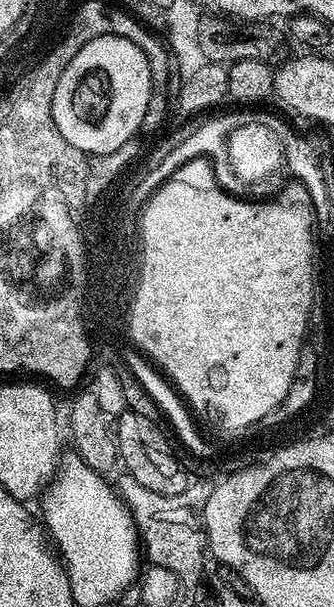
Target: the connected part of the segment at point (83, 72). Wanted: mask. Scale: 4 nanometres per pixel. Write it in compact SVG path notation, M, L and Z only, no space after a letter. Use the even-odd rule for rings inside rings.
M96 34L95 39L89 41L89 45L81 48L77 57L69 61L69 65L65 65L65 73L61 73L61 81L57 81L57 89L53 93L53 121L61 137L65 137L65 141L75 146L77 151L84 156L89 155L92 151L111 151L111 147L119 147L119 143L123 143L123 139L127 139L127 135L135 131L135 123L139 123L139 115L143 115L143 107L147 107L147 85L147 58L145 53L141 53L141 49L137 49L134 39L129 39L126 35Z

